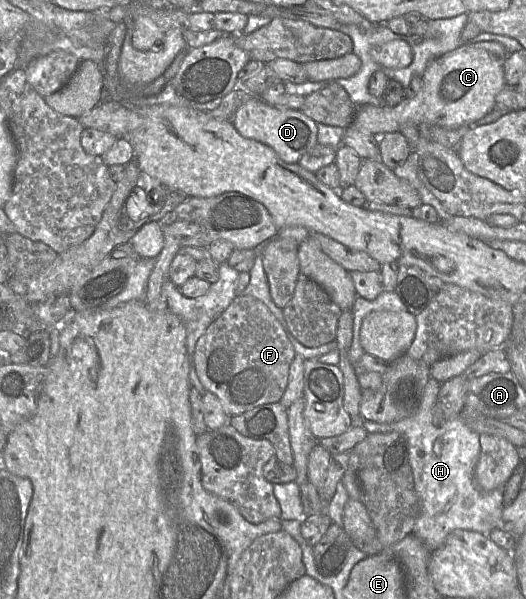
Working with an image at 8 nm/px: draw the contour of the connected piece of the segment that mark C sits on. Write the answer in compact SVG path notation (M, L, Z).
M496 41L464 43L427 66L422 88L415 96L403 98L393 107L358 106L352 124L377 139L384 133L400 131L405 125L429 123L454 128L476 122L496 107L496 96L506 85L504 64L509 54Z

